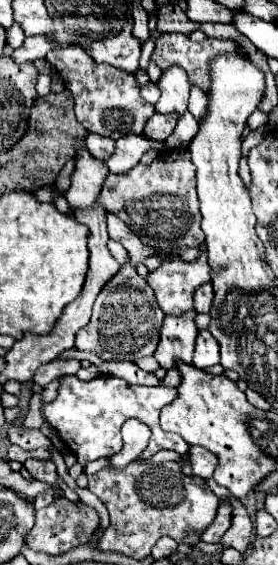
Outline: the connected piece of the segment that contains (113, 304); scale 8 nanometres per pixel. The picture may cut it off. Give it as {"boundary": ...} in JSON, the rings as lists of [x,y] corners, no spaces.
{"boundary":[[[127,261],[125,265],[119,267],[119,273],[111,277],[111,281],[95,299],[91,321],[75,337],[75,349],[91,351],[103,361],[111,359],[137,361],[141,357],[153,355],[159,341],[159,329],[163,317],[165,313],[159,309],[155,293],[151,293],[147,281],[137,275],[135,265]]]}

